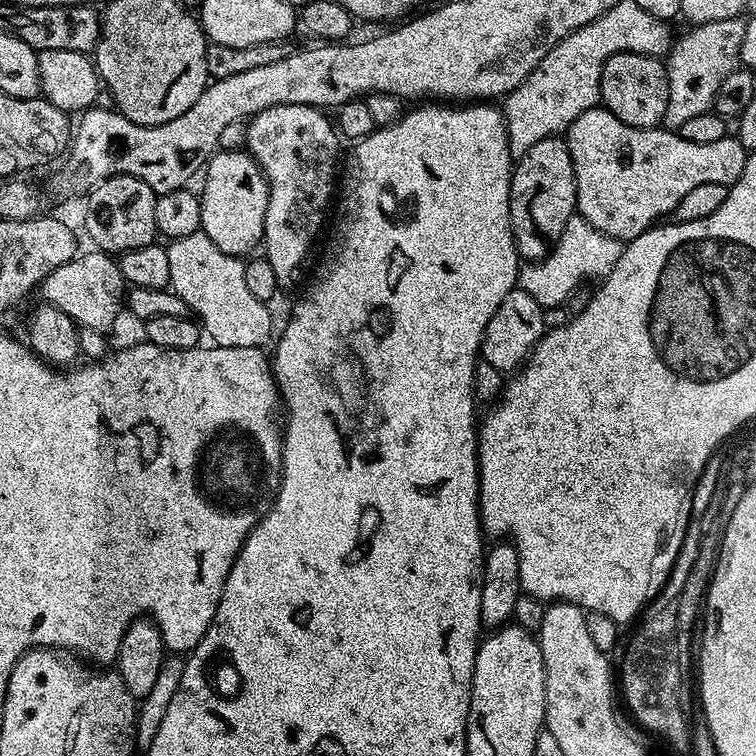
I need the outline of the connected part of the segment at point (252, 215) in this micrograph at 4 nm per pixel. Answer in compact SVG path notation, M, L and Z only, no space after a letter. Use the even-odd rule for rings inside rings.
M217 151L208 161L202 172L204 189L199 189L200 231L222 250L222 254L247 257L261 247L266 226L266 208L268 206L268 180L253 156L247 151L224 152Z

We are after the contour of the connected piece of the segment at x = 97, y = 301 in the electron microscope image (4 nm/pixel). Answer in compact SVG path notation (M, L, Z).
M91 250L92 252L88 252L85 254L77 254L73 260L70 262L66 262L66 266L58 266L58 270L54 270L54 274L50 274L44 279L43 284L40 285L38 292L39 295L44 295L42 298L44 304L53 304L58 310L65 312L67 316L69 316L72 321L75 322L77 326L81 329L89 328L90 330L96 330L103 333L107 333L109 328L111 327L112 323L114 322L115 318L118 317L118 314L121 312L122 305L125 303L126 300L126 281L124 279L124 275L120 273L120 266L119 263L109 253L101 252L99 250Z

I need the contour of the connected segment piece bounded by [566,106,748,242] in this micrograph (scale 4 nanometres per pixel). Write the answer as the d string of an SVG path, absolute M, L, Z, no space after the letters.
M603 106L579 114L566 131L566 143L574 162L576 212L594 230L621 242L638 238L647 228L663 221L667 217L664 215L674 211L695 188L704 188L707 184L730 186L744 173L744 163L748 160L748 152L735 135L727 134L716 142L688 141L679 131L669 131L663 126L626 126L626 122Z

